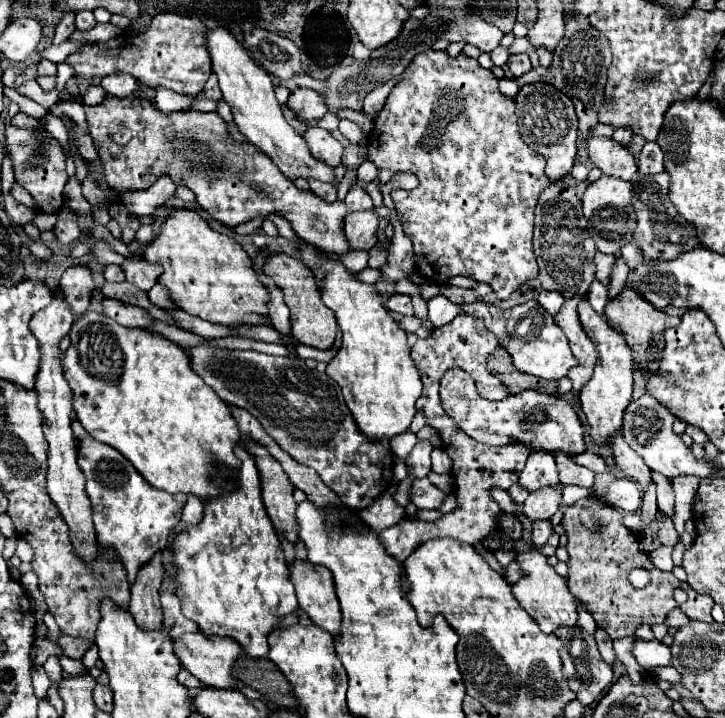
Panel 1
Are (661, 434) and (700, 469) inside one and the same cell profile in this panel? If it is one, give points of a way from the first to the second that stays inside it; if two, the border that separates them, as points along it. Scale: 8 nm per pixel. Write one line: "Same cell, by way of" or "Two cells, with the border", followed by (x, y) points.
Same cell, by way of (676, 453)

